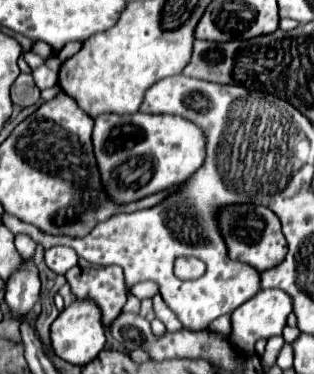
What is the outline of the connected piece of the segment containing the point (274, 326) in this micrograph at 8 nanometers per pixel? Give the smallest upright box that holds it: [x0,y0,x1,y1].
[230,288,292,356]

